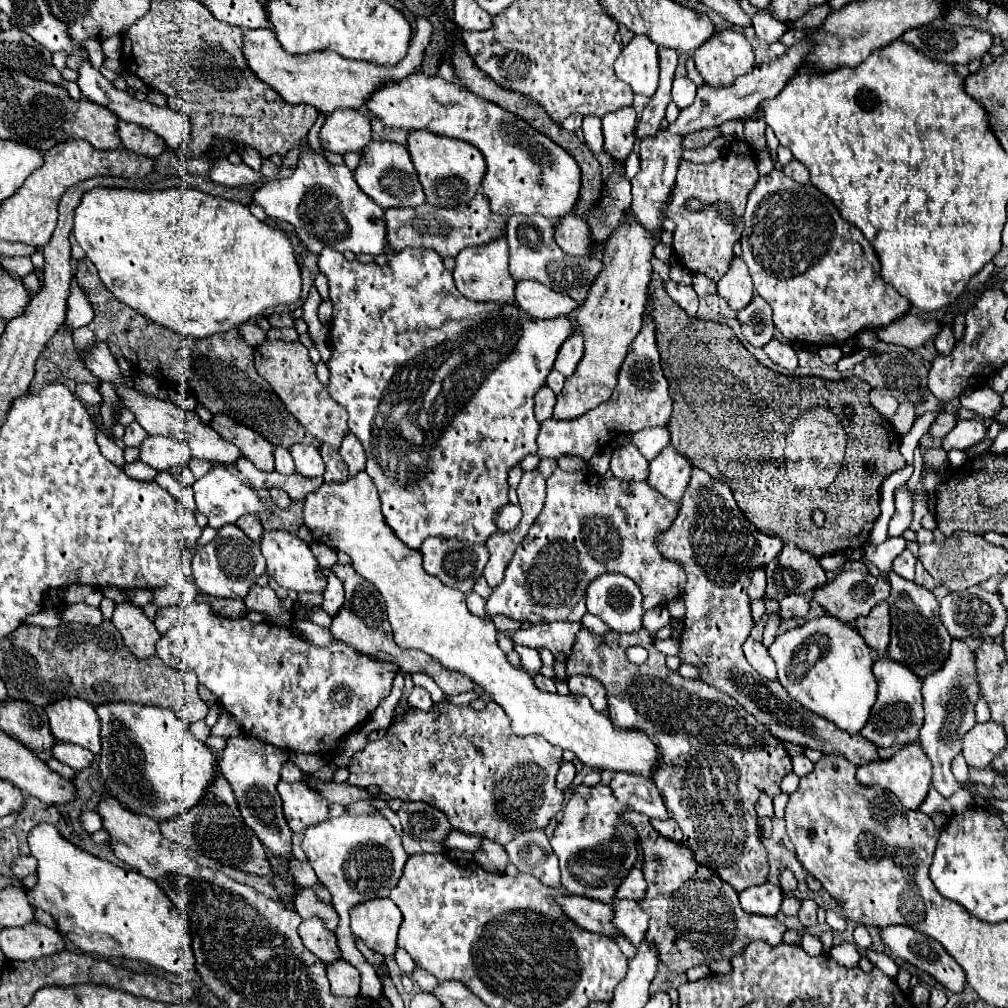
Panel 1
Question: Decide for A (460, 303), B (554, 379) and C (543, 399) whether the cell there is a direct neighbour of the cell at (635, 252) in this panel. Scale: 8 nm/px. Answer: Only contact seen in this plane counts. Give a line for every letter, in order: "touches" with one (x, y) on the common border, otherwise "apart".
A: touches (577, 322)
B: touches (563, 387)
C: touches (554, 405)

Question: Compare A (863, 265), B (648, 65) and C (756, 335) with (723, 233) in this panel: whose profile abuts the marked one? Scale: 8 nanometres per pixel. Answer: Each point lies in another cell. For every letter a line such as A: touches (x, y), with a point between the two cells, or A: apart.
A: touches (745, 207)
B: apart
C: apart

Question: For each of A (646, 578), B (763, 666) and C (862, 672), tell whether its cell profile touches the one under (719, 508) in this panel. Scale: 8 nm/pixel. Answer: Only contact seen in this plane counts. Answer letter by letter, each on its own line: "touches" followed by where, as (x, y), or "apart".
A: touches (669, 557)
B: touches (752, 666)
C: touches (813, 711)

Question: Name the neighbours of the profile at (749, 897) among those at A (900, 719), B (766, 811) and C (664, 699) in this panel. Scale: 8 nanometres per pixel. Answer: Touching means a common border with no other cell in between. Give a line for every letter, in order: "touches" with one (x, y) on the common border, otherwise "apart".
A: apart
B: apart
C: touches (752, 886)

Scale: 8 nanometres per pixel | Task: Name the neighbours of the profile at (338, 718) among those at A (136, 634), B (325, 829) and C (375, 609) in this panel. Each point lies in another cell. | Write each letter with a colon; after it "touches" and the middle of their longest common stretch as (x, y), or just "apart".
A: touches (155, 644)
B: apart
C: touches (351, 646)

